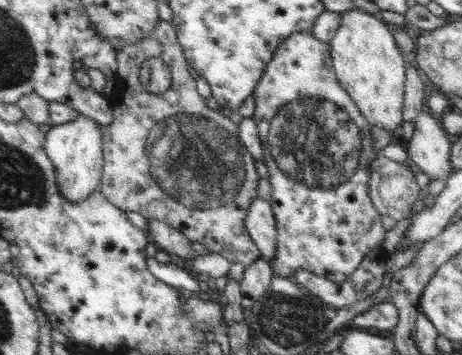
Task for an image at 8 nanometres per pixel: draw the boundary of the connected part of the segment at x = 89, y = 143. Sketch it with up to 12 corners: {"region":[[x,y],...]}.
{"region":[[101,124],[50,126],[44,149],[61,194],[89,198],[103,178]]}

